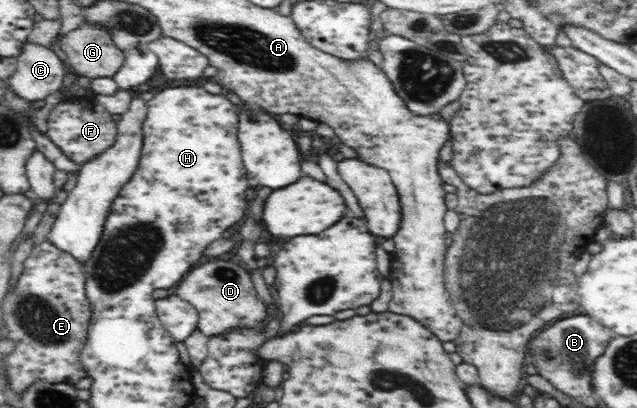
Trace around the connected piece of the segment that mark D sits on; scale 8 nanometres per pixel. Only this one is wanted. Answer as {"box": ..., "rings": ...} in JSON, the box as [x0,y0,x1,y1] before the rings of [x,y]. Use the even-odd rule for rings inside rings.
{"box":[175,260,268,338],"rings":[[[211,260],[192,270],[178,285],[175,293],[198,312],[197,328],[208,338],[226,337],[242,329],[258,329],[267,319],[268,307],[257,298],[250,273],[243,264]]]}

